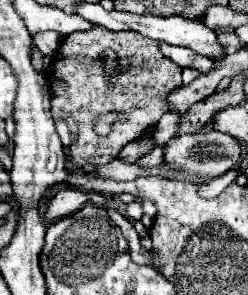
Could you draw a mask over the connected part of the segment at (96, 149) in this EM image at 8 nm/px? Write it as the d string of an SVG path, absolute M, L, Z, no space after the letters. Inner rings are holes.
M97 25L89 31L77 31L63 39L63 49L53 61L49 81L53 87L53 117L73 117L79 125L77 139L71 139L65 155L67 169L69 173L73 173L87 163L109 163L127 143L141 139L147 131L153 131L159 123L159 117L169 109L169 93L181 87L181 67L165 59L159 41L147 37L143 39L133 31L109 31ZM107 49L113 49L119 55L113 77L107 77L105 73L107 61L103 57L103 51ZM105 113L119 113L119 117L125 119L119 119L119 131L113 131L113 135L97 137L93 121Z

